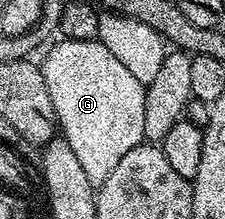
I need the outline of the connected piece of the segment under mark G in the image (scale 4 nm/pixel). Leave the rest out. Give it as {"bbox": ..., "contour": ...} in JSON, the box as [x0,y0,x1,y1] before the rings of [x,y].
{"bbox":[42,38,146,185],"contour":[[[61,38],[59,42],[53,42],[47,48],[48,56],[45,57],[44,63],[42,62],[46,89],[54,105],[56,122],[62,132],[62,138],[70,145],[74,157],[78,157],[89,181],[99,185],[106,181],[106,177],[110,177],[111,171],[118,166],[118,161],[122,161],[122,157],[126,157],[130,149],[145,142],[146,85],[138,81],[138,77],[130,74],[118,62],[118,57],[114,57],[114,53],[110,53],[110,49],[106,49],[106,45],[102,45],[97,38],[90,40]]]}

